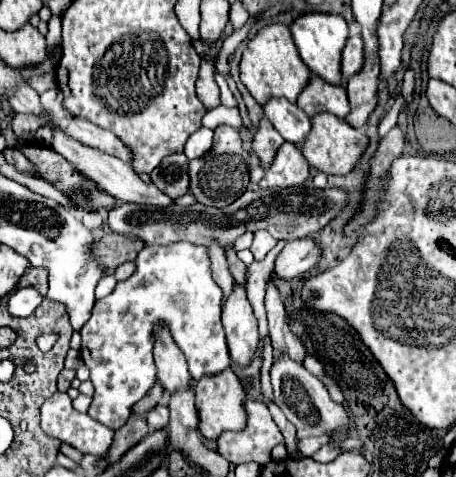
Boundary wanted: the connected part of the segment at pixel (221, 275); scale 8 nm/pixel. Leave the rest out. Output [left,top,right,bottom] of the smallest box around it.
[210,245,236,301]

